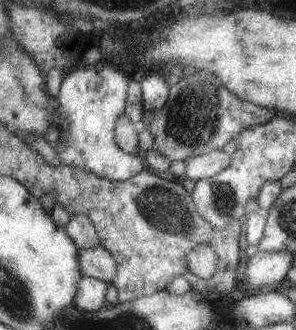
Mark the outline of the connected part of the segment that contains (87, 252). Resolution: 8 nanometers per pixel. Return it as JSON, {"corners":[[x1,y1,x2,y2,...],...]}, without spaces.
{"corners":[[102,246,79,249,79,269,84,277,95,277,111,283,117,275,117,265,117,259,113,259,113,255]]}

